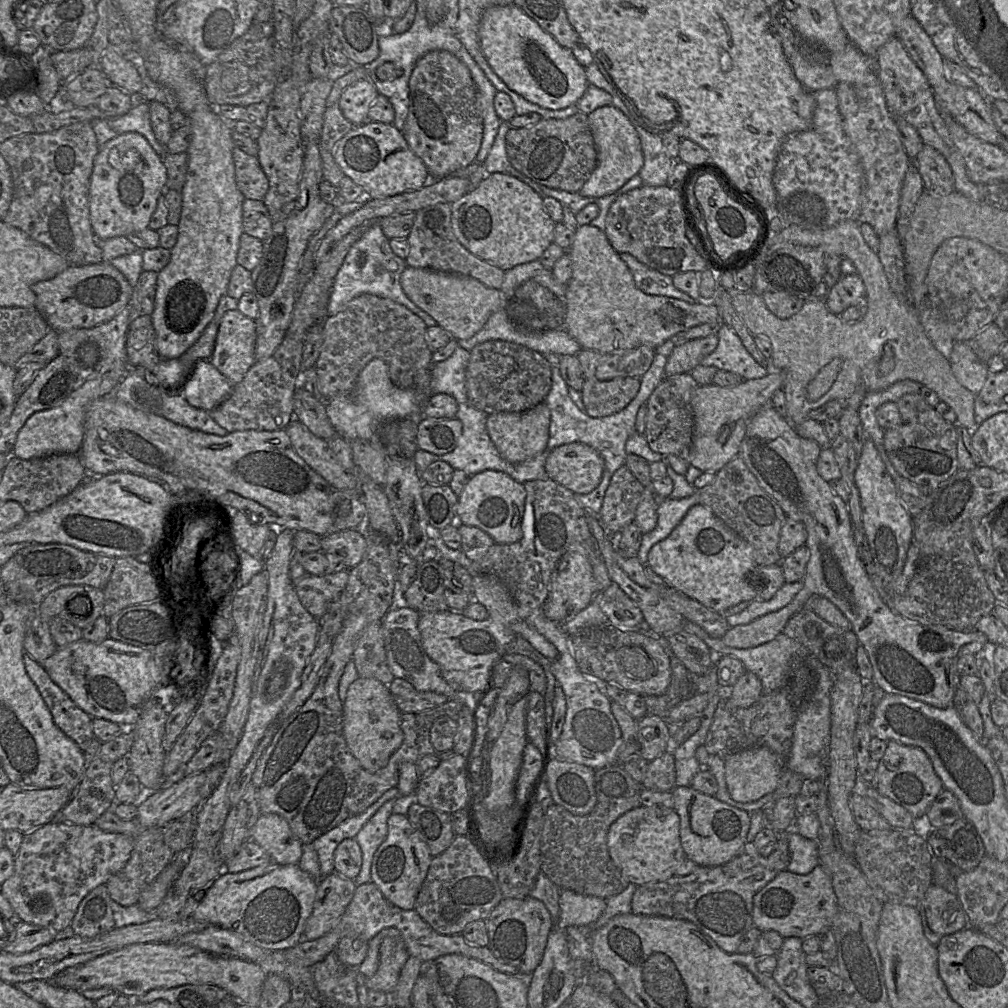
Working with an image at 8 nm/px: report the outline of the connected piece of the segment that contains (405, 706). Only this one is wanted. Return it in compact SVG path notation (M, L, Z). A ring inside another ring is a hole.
M394 678L389 692L401 713L420 713L449 701L445 695L431 691L418 691L404 679Z

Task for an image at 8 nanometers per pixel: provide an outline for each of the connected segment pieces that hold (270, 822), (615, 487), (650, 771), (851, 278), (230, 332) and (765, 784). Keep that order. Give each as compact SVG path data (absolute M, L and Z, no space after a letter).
M275 813L260 814L254 826L249 830L249 839L263 848L277 864L298 865L303 853L303 843L294 836L287 821Z
M624 464L611 477L599 520L611 532L620 533L632 523L645 487Z
M670 750L663 752L654 760L648 762L641 786L658 792L672 791L676 787L675 763Z
M843 274L823 301L828 310L836 315L850 306L865 307L866 289L863 280L857 274Z
M239 310L224 313L210 363L234 386L242 381L255 359L255 320Z
M765 746L738 751L724 757L723 761L728 793L734 801L741 803L754 802L774 792L785 769L785 761Z

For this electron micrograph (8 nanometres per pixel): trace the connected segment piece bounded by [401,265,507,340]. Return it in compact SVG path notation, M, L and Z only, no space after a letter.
M406 265L401 275L401 286L409 299L433 317L455 340L471 338L493 313L507 306L500 289L489 288L473 277L458 273Z

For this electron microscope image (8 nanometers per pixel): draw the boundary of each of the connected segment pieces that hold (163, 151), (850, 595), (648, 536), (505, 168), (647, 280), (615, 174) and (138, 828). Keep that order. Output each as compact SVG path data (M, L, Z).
M143 102L123 116L109 118L109 126L118 135L135 132L144 136L164 163L169 153L166 146L160 144L155 137L150 122L149 104L150 102Z
M770 404L759 409L748 422L738 456L743 459L762 489L779 504L787 518L804 524L807 531L805 546L810 551L810 558L803 578L803 589L787 606L761 616L749 624L730 627L721 638L723 643L735 649L747 649L770 642L782 633L789 619L802 610L810 598L824 597L835 604L850 621L859 644L863 645L868 653L873 668L873 681L885 693L906 696L937 708L951 706L959 678L956 670L957 659L967 653L975 655L987 644L988 638L976 629L954 630L941 624L924 625L907 619L882 599L858 556L854 526L847 504L817 472L817 460L821 450L821 446L815 440L800 437L794 425Z
M700 490L688 498L674 499L666 497L657 507L657 525L651 532L645 533L637 557L644 569L648 566L648 554L651 548L670 535L694 505L700 504Z
M502 121L495 140L491 146L491 149L483 161L483 167L486 170L487 174L492 173L508 173L512 176L518 178L525 184L529 185L532 189L534 189L541 197L542 193L539 188L538 183L533 182L531 179L528 179L522 173L517 171L510 163L507 152L506 152L506 133L509 130L510 125L506 121Z
M621 252L619 255L630 269L636 286L644 293L672 297L690 304L698 301L677 289L673 284L672 276L664 275L648 267L629 253Z
M614 105L598 107L587 114L587 118L597 151L597 165L579 193L602 197L616 192L640 172L644 163L641 141L630 120Z
M106 810L98 817L94 825L102 831L125 834L133 839L133 850L129 860L107 881L106 886L111 899L116 903L124 907L136 905L142 891L175 857L175 852L164 843L162 827L145 828L136 818L122 820L110 810Z

